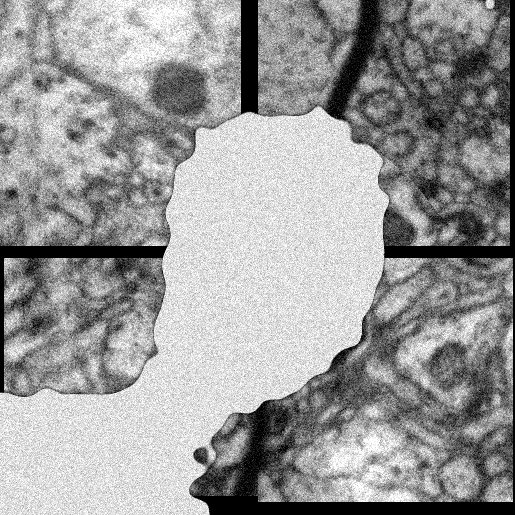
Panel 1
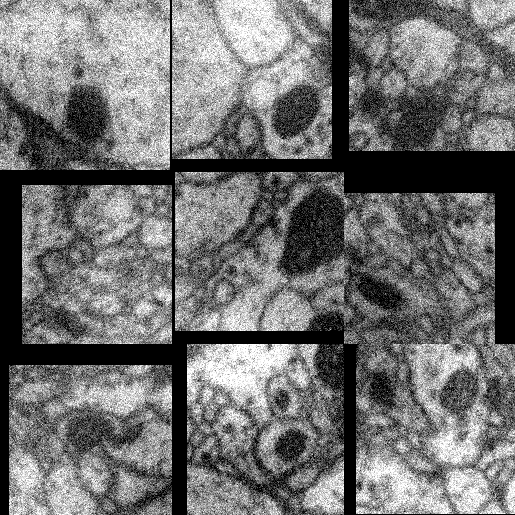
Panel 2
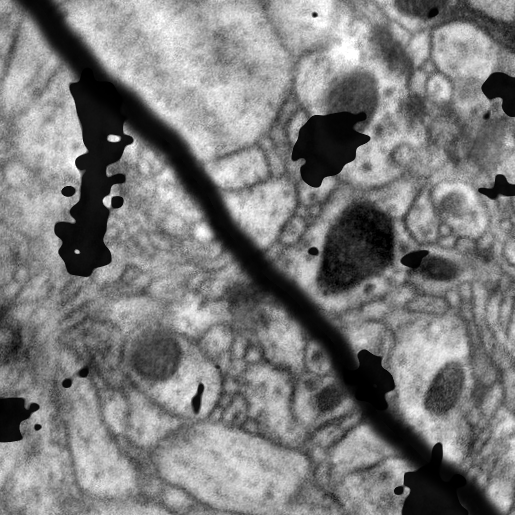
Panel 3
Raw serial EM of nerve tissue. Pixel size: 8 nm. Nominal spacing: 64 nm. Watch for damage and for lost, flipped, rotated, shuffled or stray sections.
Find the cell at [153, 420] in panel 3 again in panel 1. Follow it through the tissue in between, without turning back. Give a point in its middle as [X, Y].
[221, 454]

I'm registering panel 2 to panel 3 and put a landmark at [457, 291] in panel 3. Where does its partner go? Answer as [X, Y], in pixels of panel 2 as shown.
[426, 313]

